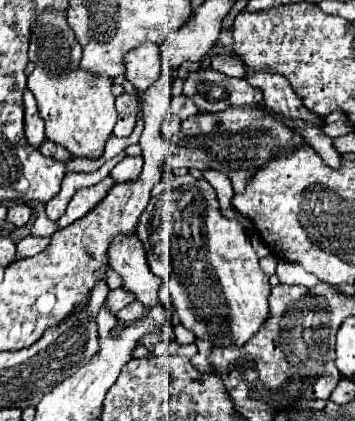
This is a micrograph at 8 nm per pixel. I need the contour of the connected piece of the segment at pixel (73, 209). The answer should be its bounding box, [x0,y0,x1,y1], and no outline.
[55,176,113,230]

